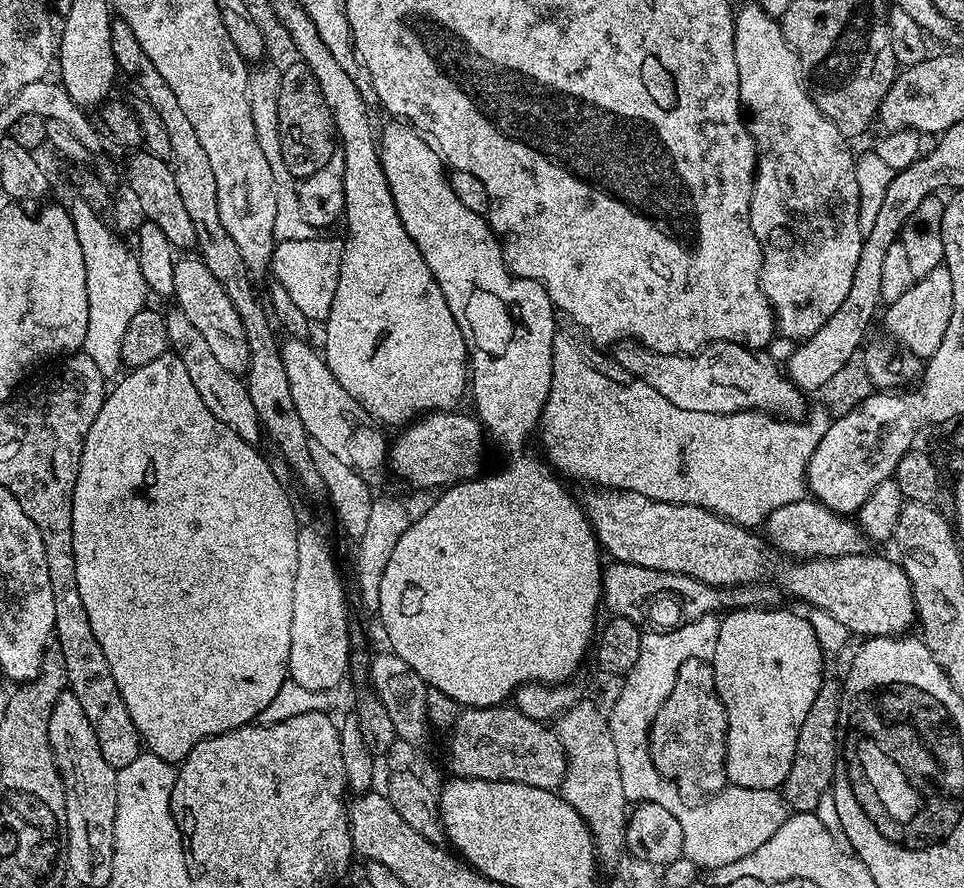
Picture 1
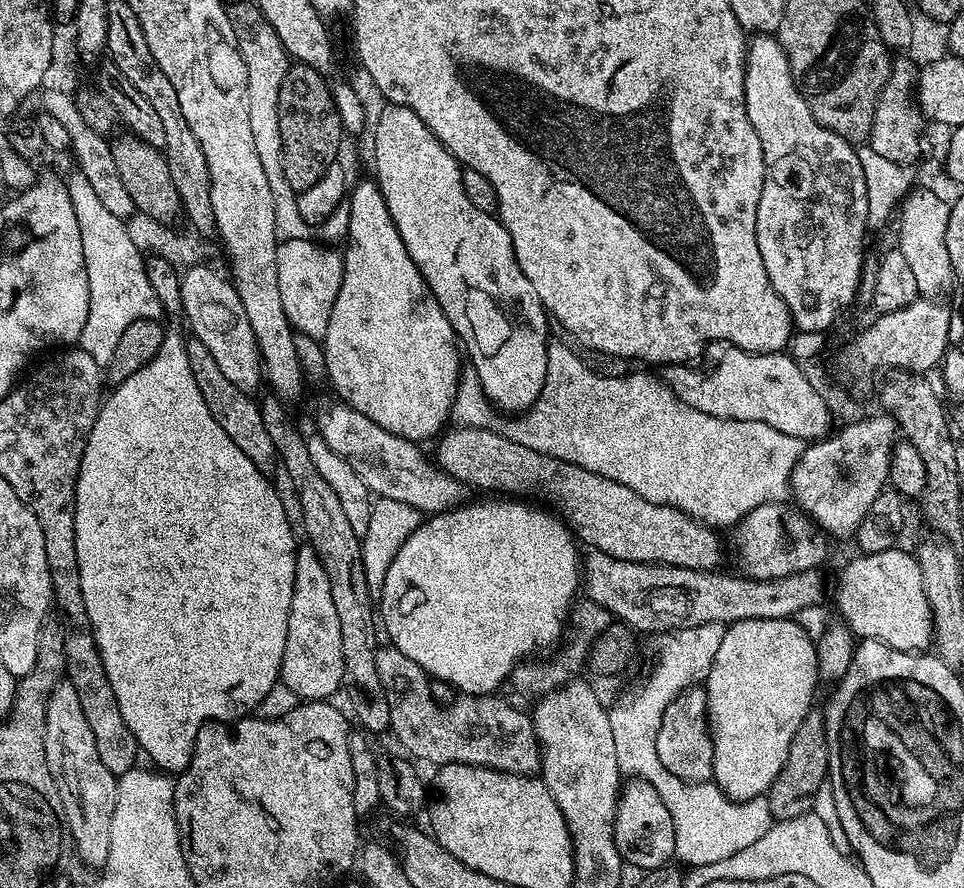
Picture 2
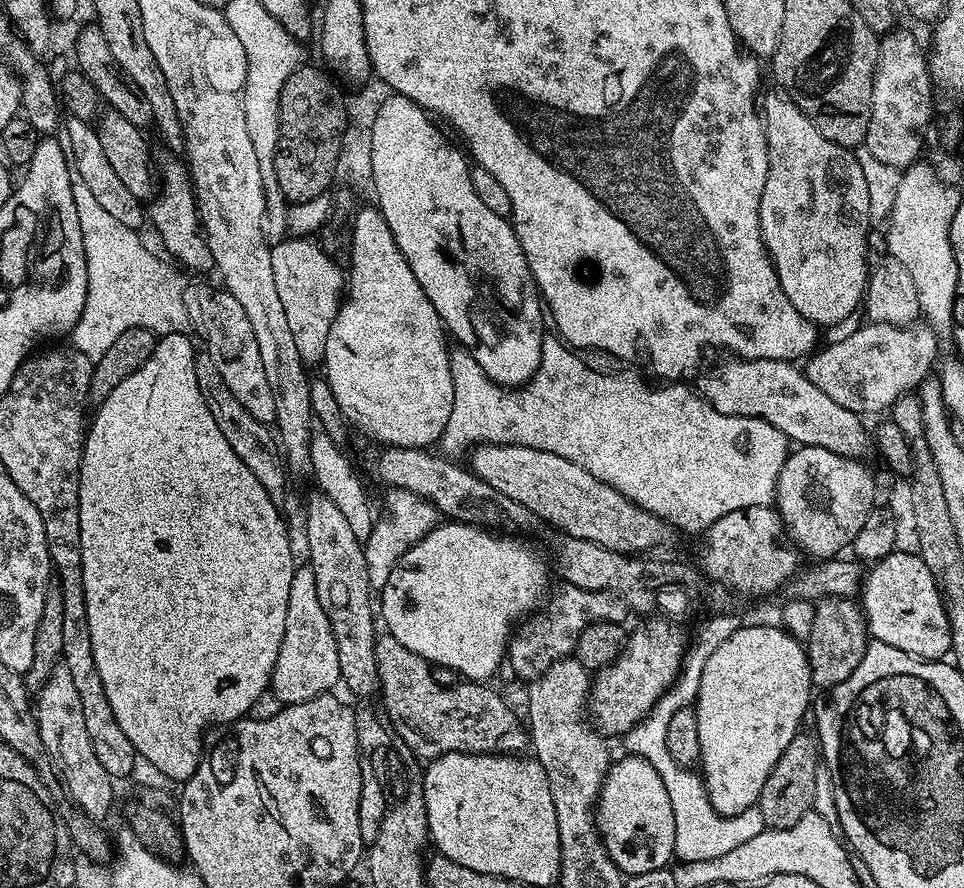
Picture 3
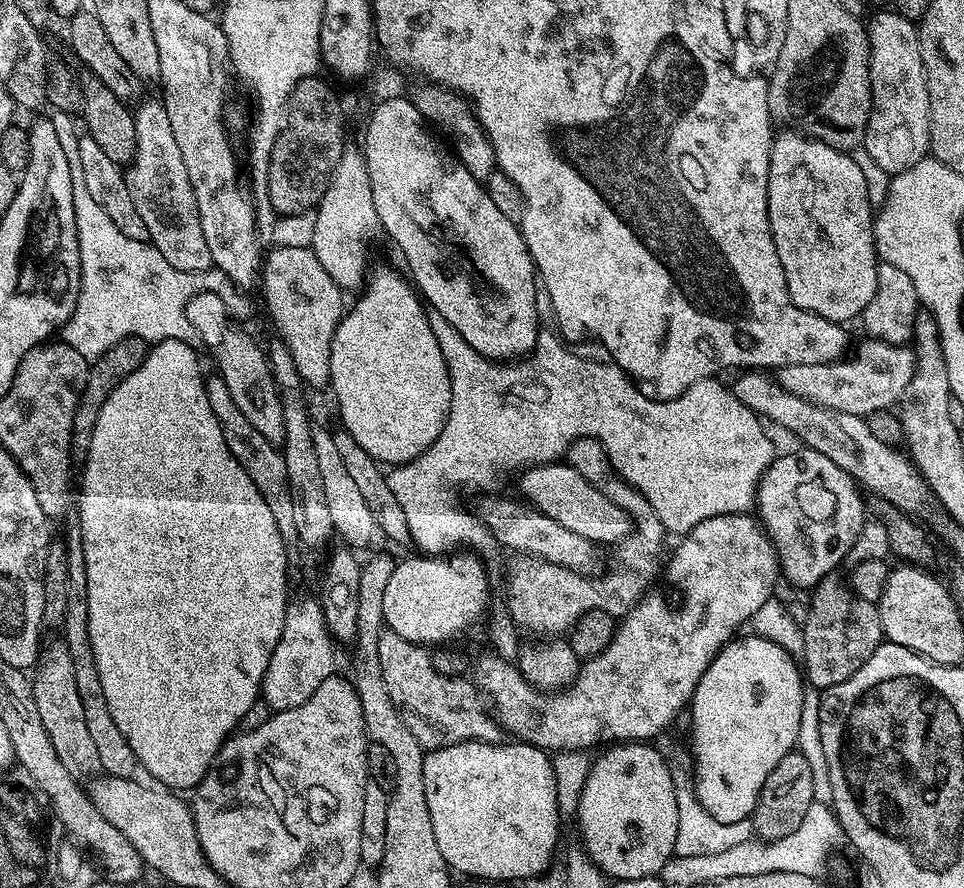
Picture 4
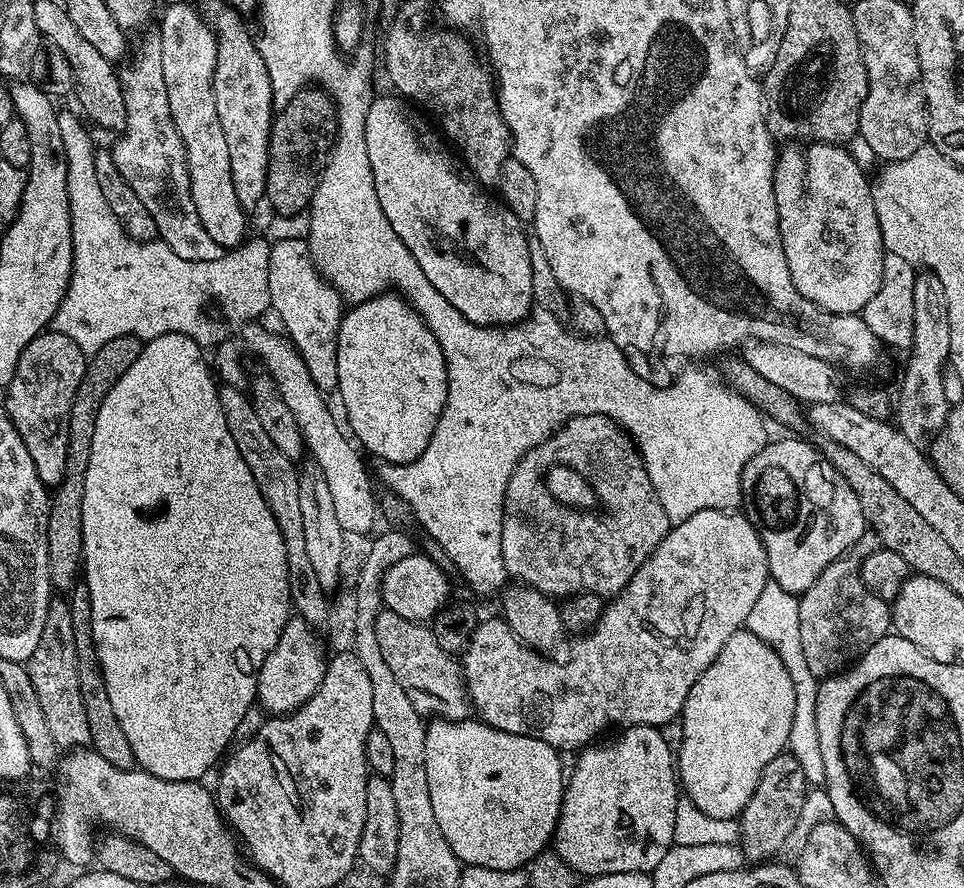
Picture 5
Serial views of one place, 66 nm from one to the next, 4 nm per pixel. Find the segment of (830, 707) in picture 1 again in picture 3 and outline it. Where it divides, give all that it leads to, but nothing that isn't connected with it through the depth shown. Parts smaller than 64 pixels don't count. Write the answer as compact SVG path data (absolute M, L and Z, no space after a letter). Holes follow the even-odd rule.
M801 730L794 738L790 738L790 746L782 750L782 758L774 762L774 770L770 770L770 778L766 778L766 786L762 786L762 794L758 801L760 819L769 828L789 828L810 811L813 811L814 778L822 766L822 753L819 739L815 735Z

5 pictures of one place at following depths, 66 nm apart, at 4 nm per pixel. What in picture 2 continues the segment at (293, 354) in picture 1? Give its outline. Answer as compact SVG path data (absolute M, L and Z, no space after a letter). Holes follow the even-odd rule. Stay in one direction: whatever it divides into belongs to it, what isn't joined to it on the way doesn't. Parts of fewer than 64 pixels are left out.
M335 402L329 408L324 408L317 418L318 435L326 442L326 446L330 446L330 450L334 450L334 454L338 454L338 458L342 458L350 466L350 470L354 470L354 474L358 474L358 478L362 478L362 482L366 482L368 491L373 497L382 499L394 499L397 502L404 502L407 506L414 507L421 514L435 514L437 512L447 512L449 508L459 508L461 504L469 499L470 489L467 484L463 484L450 474L446 474L431 459L424 457L424 452L419 443L414 440L407 440L398 434L390 434L390 430L382 430L382 426L378 426L378 422L370 422L370 418L366 418L366 414L358 414L358 410L354 410L349 404L343 402Z

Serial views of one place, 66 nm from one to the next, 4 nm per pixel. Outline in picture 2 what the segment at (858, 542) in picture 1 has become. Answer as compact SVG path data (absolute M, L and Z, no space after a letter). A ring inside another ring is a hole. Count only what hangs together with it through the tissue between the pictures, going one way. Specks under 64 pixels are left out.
M771 500L762 506L758 506L754 510L750 510L750 514L746 514L735 524L735 526L731 529L730 535L732 535L732 544L730 540L730 548L731 551L732 548L736 551L736 564L741 568L737 569L739 569L745 577L756 580L780 579L783 576L792 575L795 572L810 570L811 568L820 568L821 565L823 565L823 560L828 556L828 543L830 543L829 537L814 527L812 521L808 519L808 515L805 514L805 512L801 512L799 508L793 506L791 503L781 502L779 500Z

